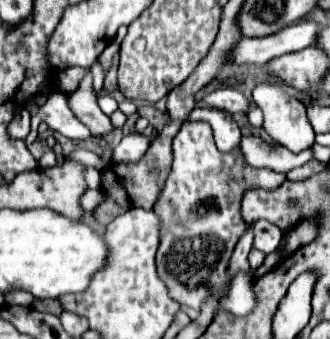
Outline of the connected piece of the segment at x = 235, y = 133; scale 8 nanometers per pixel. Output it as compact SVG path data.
M194 109L186 121L206 121L212 125L214 129L214 139L216 139L216 147L222 149L224 153L234 151L240 145L240 129L236 125L236 121L232 119L232 115L222 113L222 111L214 111L214 109Z

